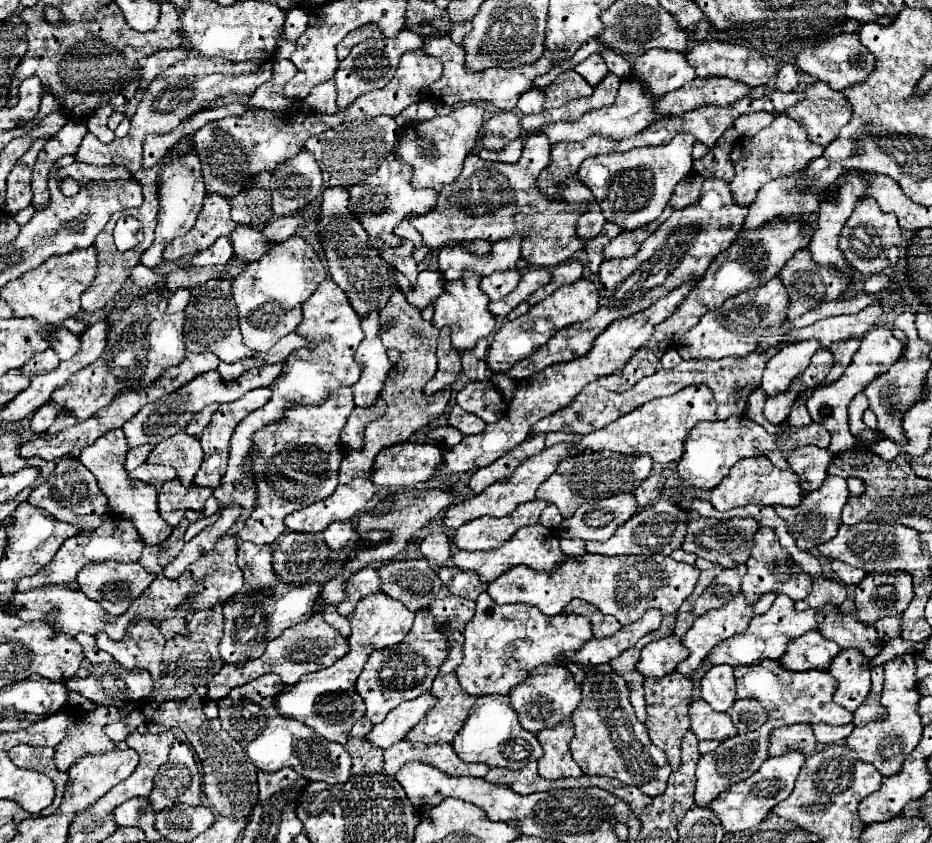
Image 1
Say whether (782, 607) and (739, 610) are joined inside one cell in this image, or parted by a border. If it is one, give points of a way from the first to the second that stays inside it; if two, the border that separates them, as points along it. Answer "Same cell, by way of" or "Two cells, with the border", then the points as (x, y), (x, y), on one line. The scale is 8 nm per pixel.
Two cells, with the border (705, 661), (709, 652), (717, 644), (745, 631), (746, 627), (749, 627), (749, 622), (751, 622), (753, 616), (768, 612), (776, 600), (776, 595)

